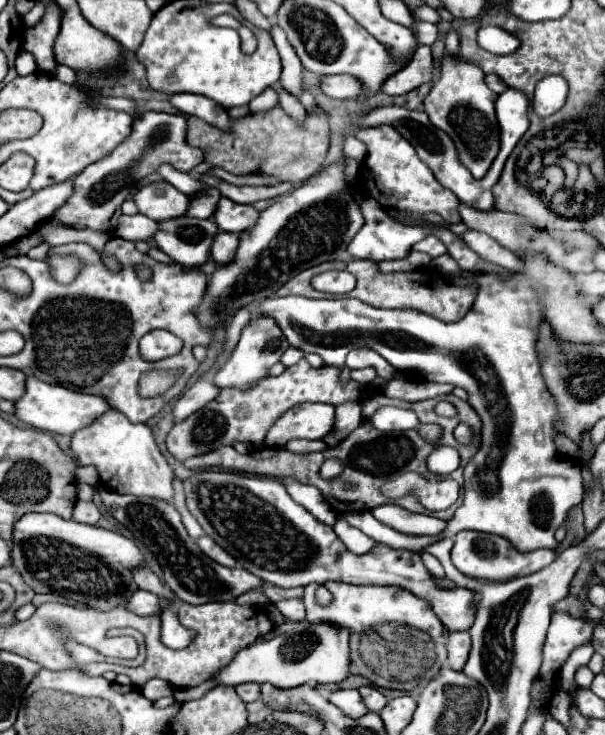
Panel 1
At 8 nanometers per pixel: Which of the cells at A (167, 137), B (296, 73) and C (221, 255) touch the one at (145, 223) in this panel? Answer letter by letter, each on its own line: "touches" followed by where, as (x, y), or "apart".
A: touches (117, 224)
B: apart
C: apart

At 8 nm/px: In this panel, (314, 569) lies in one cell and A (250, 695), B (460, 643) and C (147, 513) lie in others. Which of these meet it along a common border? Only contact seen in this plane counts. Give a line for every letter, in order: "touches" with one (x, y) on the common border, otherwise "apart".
A: apart
B: touches (458, 630)
C: touches (250, 572)

